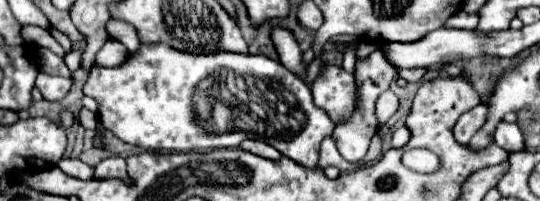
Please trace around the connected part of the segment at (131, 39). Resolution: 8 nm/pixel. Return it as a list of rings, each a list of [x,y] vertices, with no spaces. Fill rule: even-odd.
[[[111,19],[111,21],[107,23],[107,31],[109,31],[111,37],[115,37],[117,41],[121,41],[121,43],[129,49],[129,53],[133,53],[133,51],[137,51],[137,49],[141,47],[135,29],[133,29],[131,25],[123,23],[123,21],[115,21],[115,19]]]

